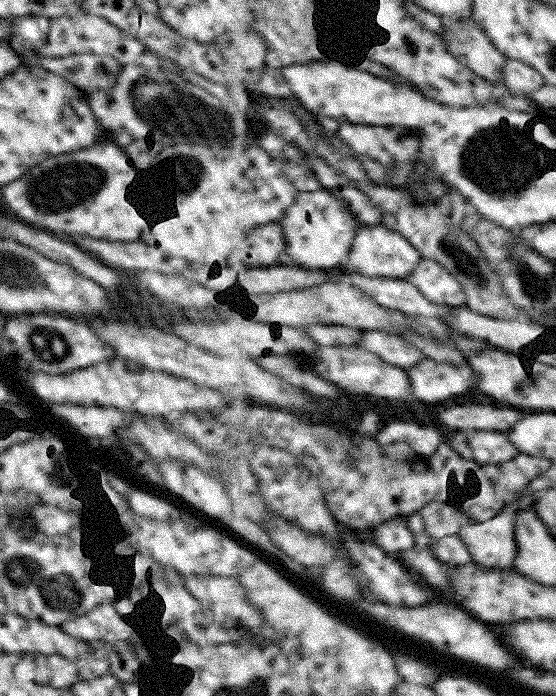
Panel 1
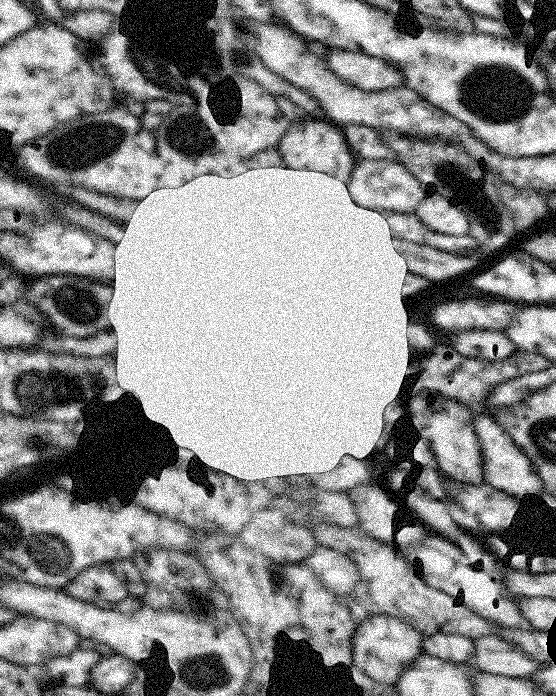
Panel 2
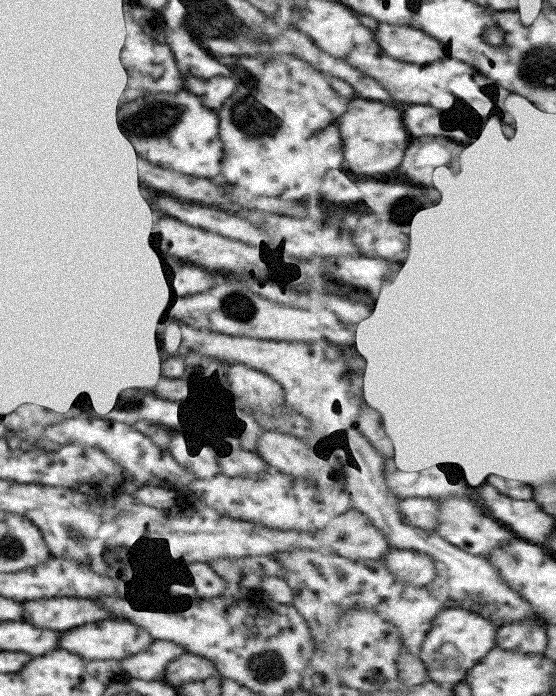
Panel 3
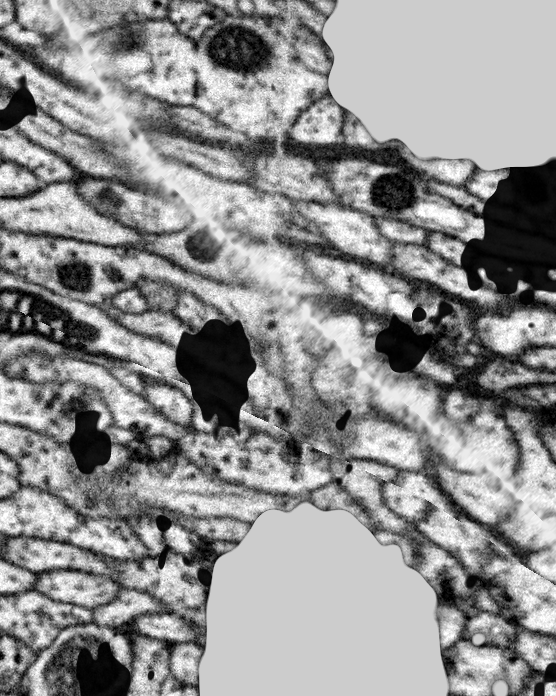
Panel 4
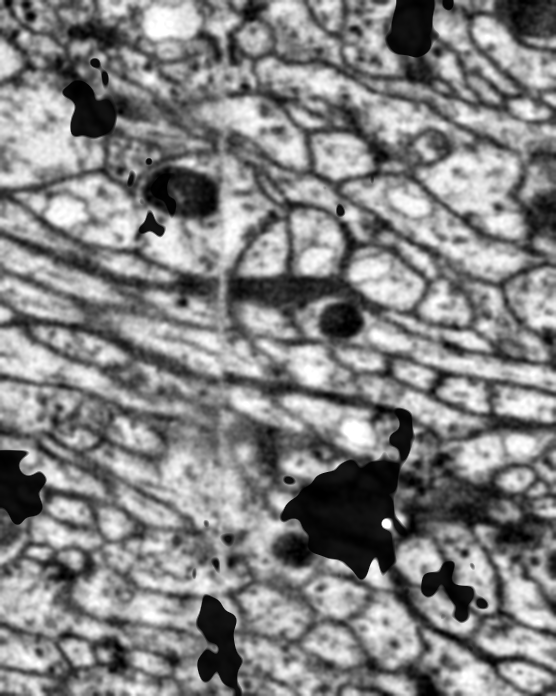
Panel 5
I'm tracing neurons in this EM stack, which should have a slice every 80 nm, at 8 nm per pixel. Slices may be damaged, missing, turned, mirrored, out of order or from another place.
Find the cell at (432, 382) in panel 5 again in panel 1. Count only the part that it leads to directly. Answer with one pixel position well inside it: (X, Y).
(395, 351)

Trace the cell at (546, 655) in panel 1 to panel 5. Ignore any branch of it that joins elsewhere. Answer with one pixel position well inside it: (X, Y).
(525, 677)

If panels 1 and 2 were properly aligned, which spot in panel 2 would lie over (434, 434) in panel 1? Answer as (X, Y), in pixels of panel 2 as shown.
(419, 326)

